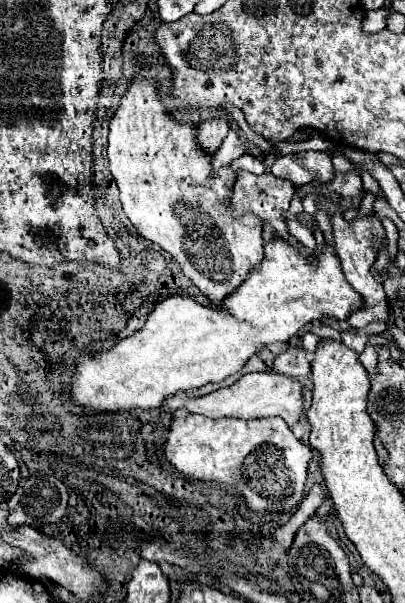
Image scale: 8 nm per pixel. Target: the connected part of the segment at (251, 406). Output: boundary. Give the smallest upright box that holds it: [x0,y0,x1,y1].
[184,373,302,427]

